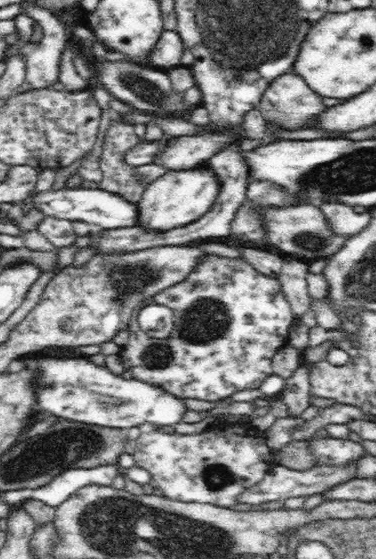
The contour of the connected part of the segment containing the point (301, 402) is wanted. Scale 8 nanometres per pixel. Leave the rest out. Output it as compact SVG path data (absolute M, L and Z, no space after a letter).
M300 364L296 372L284 382L285 385L280 392L279 398L288 407L289 415L286 418L294 418L296 420L311 405L308 403L311 386L306 365Z

